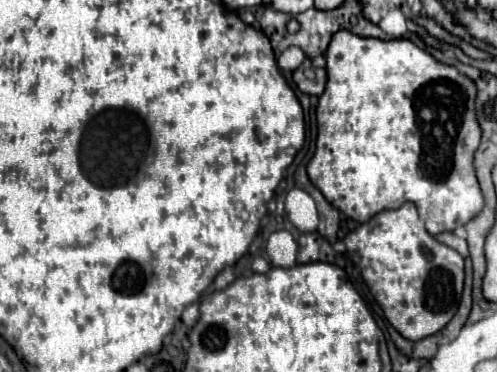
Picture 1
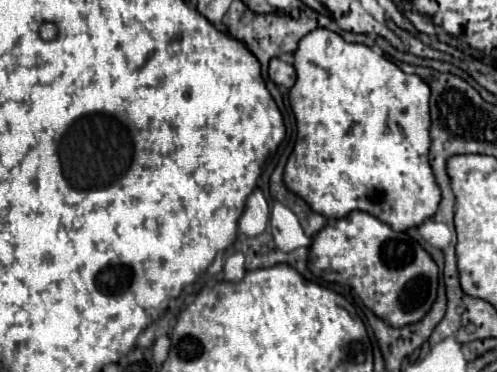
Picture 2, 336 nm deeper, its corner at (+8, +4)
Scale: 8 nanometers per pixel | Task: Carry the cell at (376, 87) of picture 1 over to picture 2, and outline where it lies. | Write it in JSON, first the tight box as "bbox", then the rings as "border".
{"bbox":[284,29,442,231],"border":[[[314,29],[308,33],[298,49],[294,51],[294,69],[296,69],[296,85],[290,89],[290,105],[296,115],[296,125],[298,125],[298,135],[296,135],[296,145],[294,151],[286,163],[284,169],[284,183],[286,187],[302,197],[316,213],[328,217],[328,219],[340,219],[346,217],[352,211],[366,211],[380,221],[388,223],[396,231],[408,231],[412,227],[422,225],[426,219],[432,219],[436,215],[436,209],[442,201],[440,185],[436,185],[432,165],[430,165],[430,147],[432,147],[432,137],[430,137],[430,87],[428,83],[418,77],[418,75],[408,75],[404,73],[398,65],[394,65],[390,59],[386,59],[380,53],[374,53],[368,45],[360,43],[346,43],[338,33],[328,31],[328,29]]]}

